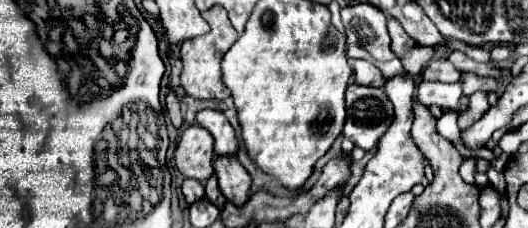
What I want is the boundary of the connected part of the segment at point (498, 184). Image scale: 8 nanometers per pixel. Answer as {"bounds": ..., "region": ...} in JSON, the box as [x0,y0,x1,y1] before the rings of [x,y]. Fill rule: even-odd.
{"bounds":[486,164,506,196],"region":[[[490,164],[490,168],[486,170],[486,176],[488,176],[488,180],[490,180],[490,184],[492,184],[492,188],[502,196],[502,192],[504,192],[504,188],[506,188],[506,184],[504,184],[504,176],[502,176],[502,172],[498,172],[492,164]]]}

